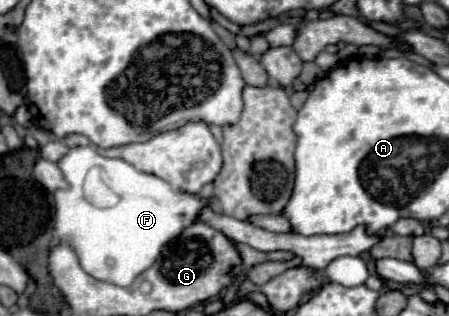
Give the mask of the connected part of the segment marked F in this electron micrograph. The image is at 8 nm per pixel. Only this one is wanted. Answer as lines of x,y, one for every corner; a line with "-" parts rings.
72,148
60,162
60,170
68,182
68,188
56,190
56,226
54,226
54,244
68,244
76,250
80,266
98,280
112,282
116,286
130,286
138,274
150,268
160,250
176,238
186,226
198,222
198,212
204,202
192,194
176,192
168,182
158,176
136,170
132,164
120,158
100,156
92,148

